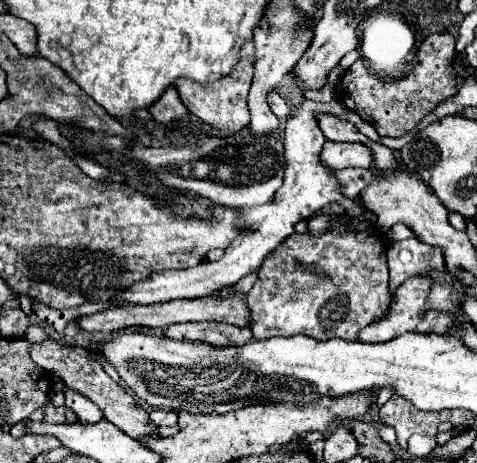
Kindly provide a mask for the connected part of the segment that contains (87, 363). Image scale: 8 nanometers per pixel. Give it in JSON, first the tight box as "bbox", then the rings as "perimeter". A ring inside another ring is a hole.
{"bbox":[31,341,159,441],"perimeter":[[[45,341],[45,343],[37,343],[33,345],[33,353],[31,353],[33,361],[43,367],[49,373],[55,373],[57,377],[61,377],[65,381],[65,385],[69,385],[71,389],[77,389],[79,393],[83,393],[85,397],[89,397],[95,405],[99,405],[99,409],[105,413],[105,419],[111,421],[113,425],[117,425],[119,429],[123,429],[125,433],[129,433],[133,439],[141,441],[147,437],[159,437],[157,425],[151,423],[149,413],[141,407],[141,403],[135,403],[133,395],[127,393],[127,389],[123,389],[121,385],[117,385],[105,371],[103,367],[89,357],[89,351],[83,347],[61,347],[55,341]]]}

